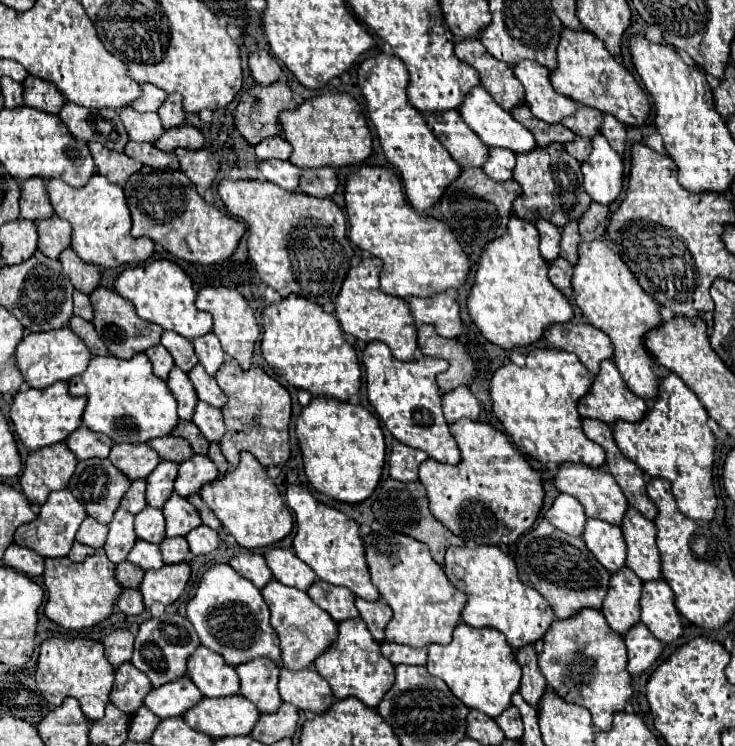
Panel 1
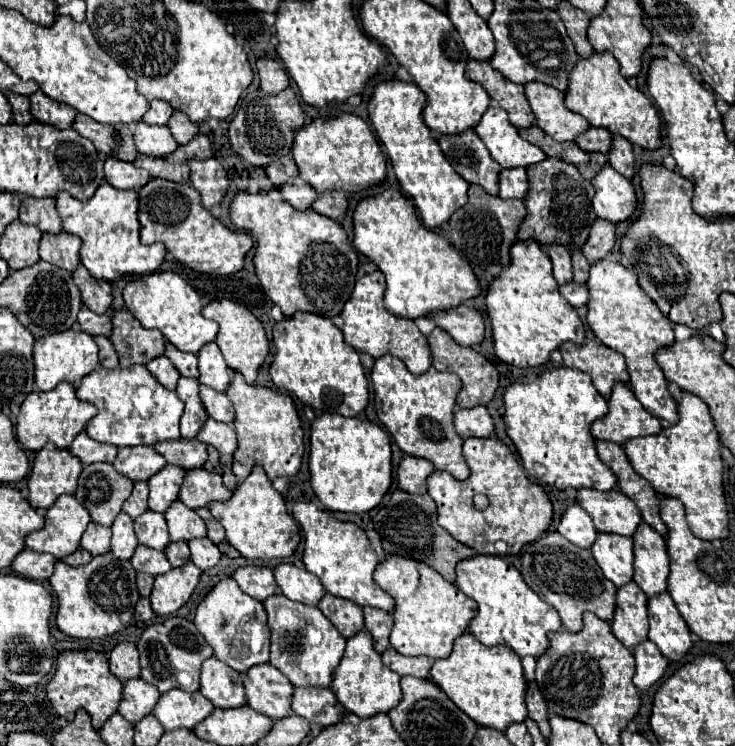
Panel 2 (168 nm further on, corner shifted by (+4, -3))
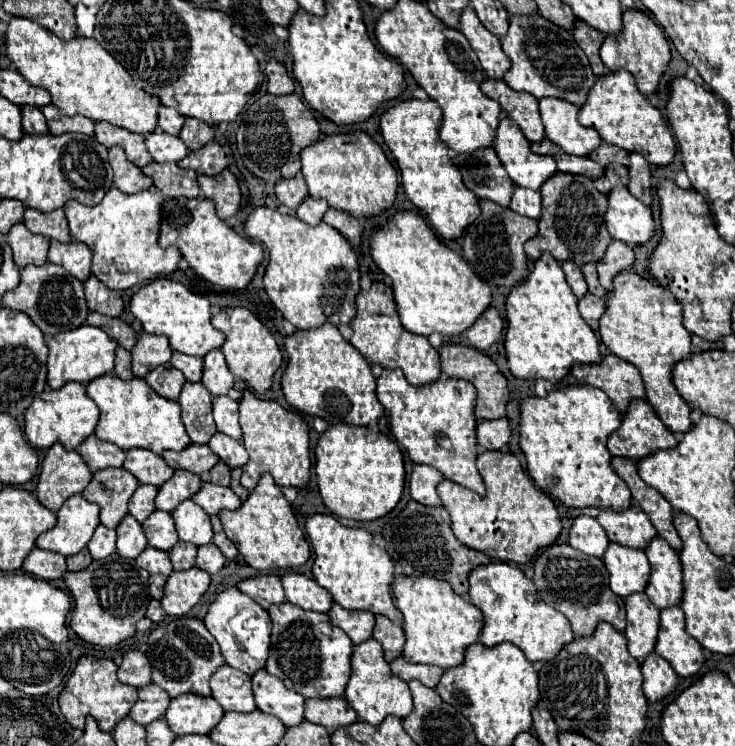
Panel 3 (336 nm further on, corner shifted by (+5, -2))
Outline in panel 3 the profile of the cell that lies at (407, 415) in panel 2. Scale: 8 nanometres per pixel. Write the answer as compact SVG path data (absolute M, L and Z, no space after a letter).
M383 369L383 375L377 379L377 399L381 401L385 415L389 419L391 425L391 433L397 439L397 443L407 451L409 459L413 463L425 463L431 465L435 469L439 469L443 473L445 479L451 479L479 495L485 493L485 485L483 479L475 467L475 457L477 457L477 449L475 449L475 415L473 415L473 405L475 405L475 387L469 381L463 379L437 379L433 383L421 385L421 387L413 387L407 383L403 371L397 369Z

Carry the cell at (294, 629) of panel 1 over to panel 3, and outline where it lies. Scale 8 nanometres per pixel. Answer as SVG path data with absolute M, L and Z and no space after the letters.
M289 601L271 605L269 615L273 621L273 631L265 669L279 677L285 687L301 693L303 697L341 697L351 671L349 659L353 651L353 643L345 631L333 627L327 613L305 611Z

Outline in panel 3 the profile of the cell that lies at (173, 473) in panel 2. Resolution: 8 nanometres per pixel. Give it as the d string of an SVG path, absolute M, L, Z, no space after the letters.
M183 469L175 471L173 477L159 487L159 493L155 497L155 507L171 513L181 501L189 499L195 491L199 491L199 483L201 477L197 477L195 473Z

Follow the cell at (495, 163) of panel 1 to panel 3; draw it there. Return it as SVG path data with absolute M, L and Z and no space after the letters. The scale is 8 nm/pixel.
M513 185L513 197L511 197L509 207L513 211L517 211L519 215L539 219L539 215L541 215L541 193L533 191L533 189L527 189L527 187Z

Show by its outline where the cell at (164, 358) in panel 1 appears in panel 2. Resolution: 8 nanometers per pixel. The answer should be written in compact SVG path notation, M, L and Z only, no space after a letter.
M160 356L156 360L152 360L148 366L150 374L168 390L174 390L176 388L176 382L180 378L180 372L174 368L174 364L166 358L166 356Z

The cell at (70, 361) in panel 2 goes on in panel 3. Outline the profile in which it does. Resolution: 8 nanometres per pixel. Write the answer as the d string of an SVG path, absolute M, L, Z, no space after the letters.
M81 325L77 329L57 333L47 337L49 357L47 357L47 385L51 389L59 389L69 381L89 383L91 379L113 371L113 357L117 343L101 329L91 325Z

